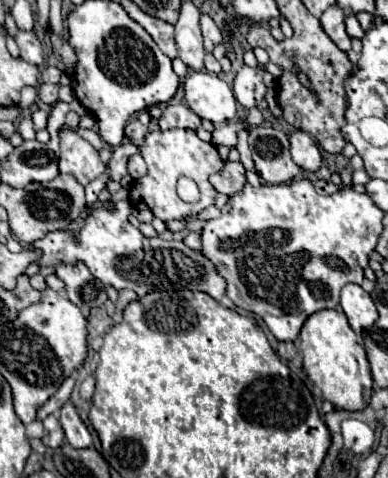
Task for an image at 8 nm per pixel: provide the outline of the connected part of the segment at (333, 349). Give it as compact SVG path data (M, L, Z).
M323 309L303 323L295 345L303 359L303 369L309 379L323 391L323 397L337 409L357 411L371 399L371 371L365 355L363 337L357 335L341 309Z

